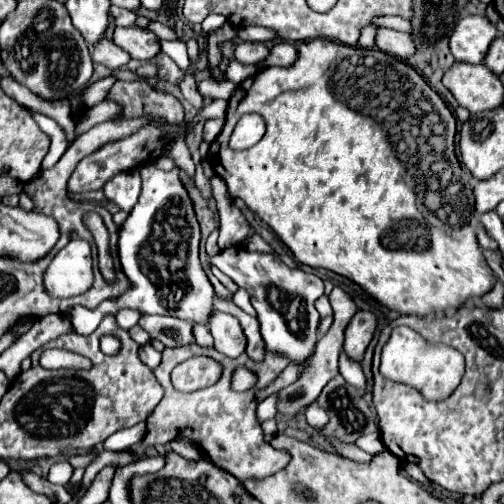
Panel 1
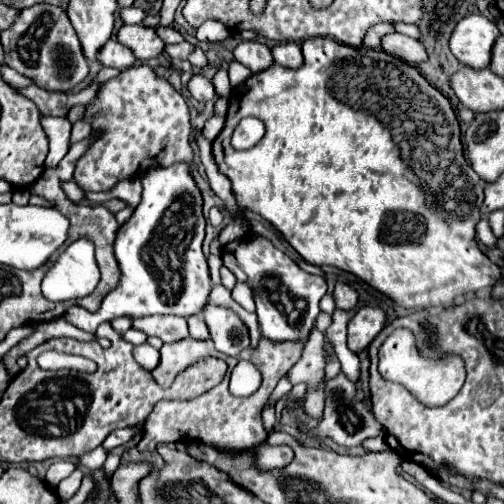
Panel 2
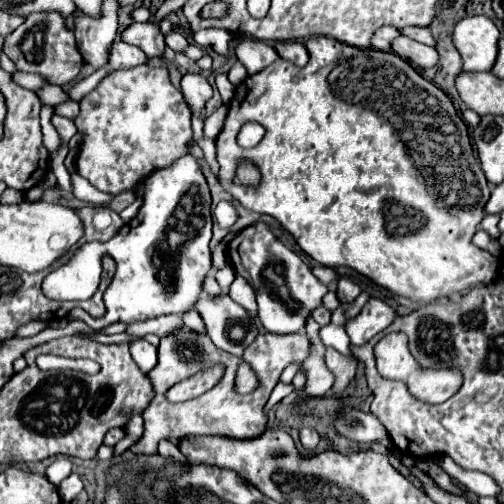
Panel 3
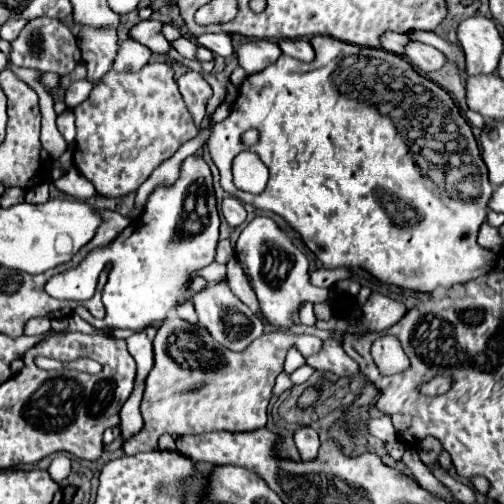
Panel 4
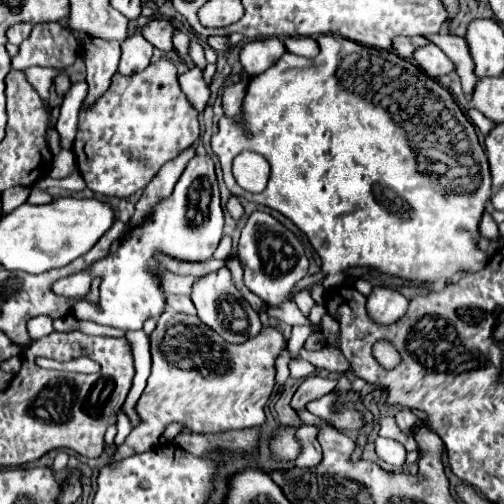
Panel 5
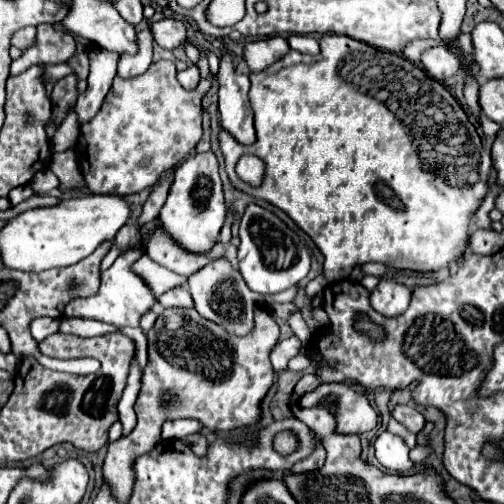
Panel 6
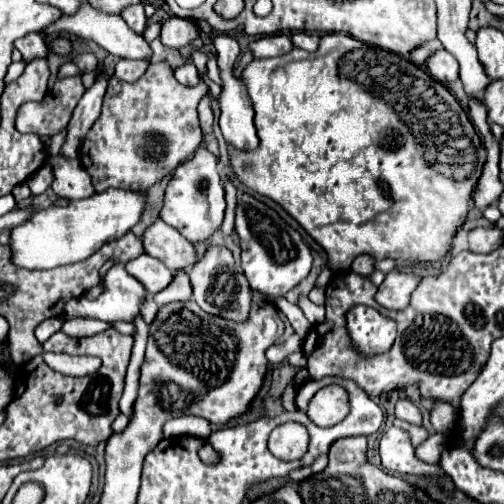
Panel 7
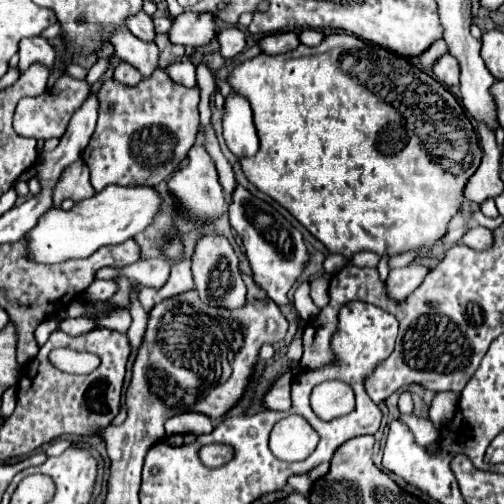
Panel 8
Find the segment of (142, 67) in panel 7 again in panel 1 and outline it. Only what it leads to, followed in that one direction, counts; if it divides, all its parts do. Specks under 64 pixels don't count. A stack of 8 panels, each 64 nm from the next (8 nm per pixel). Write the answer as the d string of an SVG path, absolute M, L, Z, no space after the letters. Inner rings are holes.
M100 40L100 44L96 44L96 48L92 50L92 60L98 64L104 64L106 68L114 70L120 66L126 66L132 58L126 50L122 50L120 46L116 46L112 40Z

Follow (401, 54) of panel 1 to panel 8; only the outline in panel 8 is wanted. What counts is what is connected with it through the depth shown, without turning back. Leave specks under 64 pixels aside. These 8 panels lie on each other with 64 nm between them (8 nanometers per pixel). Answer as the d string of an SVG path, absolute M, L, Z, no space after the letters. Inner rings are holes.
M444 54L434 66L434 76L444 86L458 86L460 84L460 64L458 64L458 60L452 54Z

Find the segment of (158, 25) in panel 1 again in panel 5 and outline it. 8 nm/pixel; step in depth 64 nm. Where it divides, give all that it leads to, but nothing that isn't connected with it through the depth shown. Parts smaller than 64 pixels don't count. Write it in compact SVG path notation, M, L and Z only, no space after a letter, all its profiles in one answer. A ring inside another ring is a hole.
M190 42L190 60L200 68L204 70L206 68L206 58L204 58L204 48L198 44L198 42Z

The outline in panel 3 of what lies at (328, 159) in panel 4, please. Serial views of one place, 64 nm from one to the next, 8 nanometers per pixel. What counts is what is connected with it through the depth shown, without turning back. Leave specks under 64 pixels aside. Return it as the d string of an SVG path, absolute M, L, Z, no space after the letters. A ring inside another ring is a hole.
M318 38L318 40L324 40L324 42L330 42L330 44L334 44L334 48L336 48L336 44L340 44L340 50L334 54L334 60L332 60L332 64L326 64L324 68L320 68L320 70L316 70L314 74L312 72L302 72L300 68L294 66L292 62L288 62L288 60L284 60L284 58L278 58L274 64L270 64L268 68L264 68L262 72L258 72L258 74L254 74L254 76L248 76L242 84L238 84L236 86L236 94L234 94L234 98L232 98L232 102L230 102L230 110L228 110L228 116L226 116L226 122L224 122L224 126L222 126L222 132L218 134L218 138L216 138L216 160L218 160L218 166L220 166L220 170L218 170L218 178L220 178L220 184L222 184L222 188L228 192L228 194L232 194L242 206L246 206L248 210L258 210L260 214L270 214L270 216L274 216L294 238L296 238L296 242L298 242L298 246L308 254L308 256L312 256L316 262L320 262L322 266L330 266L330 268L346 266L349 268L354 268L354 270L358 270L360 274L364 274L364 276L368 276L368 278L372 278L376 284L380 284L380 286L384 286L384 288L388 288L388 290L392 290L392 292L396 292L396 294L400 294L400 296L406 296L406 298L410 298L410 300L414 300L414 302L432 302L436 296L440 296L440 294L450 294L450 292L454 292L454 288L456 288L456 292L458 290L462 290L462 288L470 288L472 284L482 284L482 282L488 282L488 280L494 280L496 276L498 276L498 258L496 256L492 256L490 252L486 252L486 250L480 250L478 246L474 246L472 244L472 236L476 234L476 230L478 230L478 224L480 224L480 220L484 218L484 206L486 206L486 202L488 202L488 198L490 198L490 186L488 186L488 180L486 180L486 176L484 176L484 172L482 172L482 168L480 168L480 160L476 158L476 154L474 154L474 148L472 148L472 142L470 142L470 134L468 134L468 126L462 122L462 118L460 118L460 114L456 112L456 108L454 108L454 104L452 104L452 100L440 90L440 88L436 88L432 82L428 82L428 80L424 80L404 58L400 58L398 54L394 54L394 52L382 52L382 50L374 50L374 48L356 48L356 46L348 46L348 44L342 44L342 42L334 42L332 38ZM246 122L258 122L258 124L262 124L264 126L264 130L266 130L266 134L264 134L264 140L260 140L260 144L258 146L254 146L254 148L240 148L238 144L236 144L236 136L238 136L238 130L240 130L240 126L244 126ZM402 138L412 138L412 146L410 146L410 142L406 144ZM240 158L248 158L248 160L252 160L252 162L256 162L256 166L260 168L260 172L262 172L262 182L260 182L260 186L258 188L244 188L244 186L236 186L234 182L232 182L232 178L234 178L234 174L236 174L236 162L240 160ZM442 180L450 180L450 186L446 186L446 188L440 188L440 184L442 184ZM228 182L228 184L226 184ZM400 240L406 240L406 242L400 242Z

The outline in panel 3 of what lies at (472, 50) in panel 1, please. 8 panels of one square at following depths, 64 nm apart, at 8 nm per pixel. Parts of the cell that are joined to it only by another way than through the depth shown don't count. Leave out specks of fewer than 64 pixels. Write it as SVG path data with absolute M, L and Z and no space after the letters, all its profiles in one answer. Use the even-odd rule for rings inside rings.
M488 16L462 18L454 28L454 44L462 56L464 72L488 72L498 56L500 32Z

